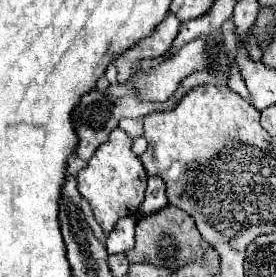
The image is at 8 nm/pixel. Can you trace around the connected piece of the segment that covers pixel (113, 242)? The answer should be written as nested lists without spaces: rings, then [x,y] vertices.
[[[132,215],[116,221],[112,233],[108,233],[108,239],[106,239],[106,249],[110,255],[124,253],[134,247],[134,225],[136,225],[136,219]]]

